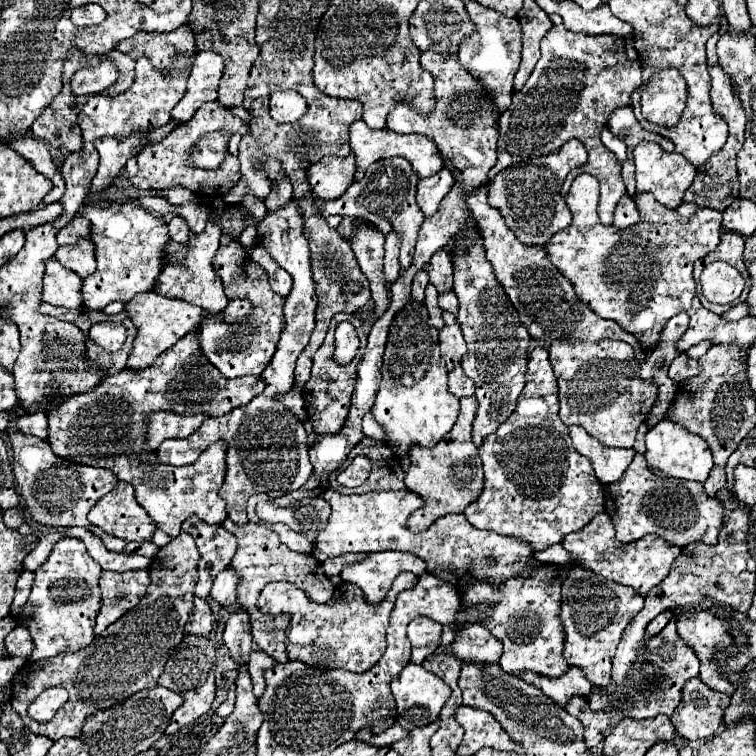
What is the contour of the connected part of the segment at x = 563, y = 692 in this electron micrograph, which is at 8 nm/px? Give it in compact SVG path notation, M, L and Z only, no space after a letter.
M570 668L566 676L558 676L550 680L548 676L538 676L536 672L520 672L516 674L520 680L526 680L542 690L550 700L554 700L558 706L566 706L572 696L588 696L594 688L580 672L580 668Z

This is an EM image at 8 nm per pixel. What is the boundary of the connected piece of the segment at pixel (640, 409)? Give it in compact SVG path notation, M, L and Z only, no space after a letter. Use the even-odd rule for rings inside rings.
M554 340L548 354L560 388L560 420L566 426L582 426L606 446L632 448L638 426L656 398L656 386L638 376L634 348L620 340L580 344Z

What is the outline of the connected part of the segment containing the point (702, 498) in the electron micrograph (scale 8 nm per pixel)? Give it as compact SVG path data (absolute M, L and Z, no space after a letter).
M644 454L634 456L622 480L604 488L604 496L606 512L612 516L616 538L622 544L640 540L646 534L658 534L676 546L686 546L698 540L704 544L716 544L724 524L722 504L708 496L702 484L678 478L662 478L654 474L646 464Z

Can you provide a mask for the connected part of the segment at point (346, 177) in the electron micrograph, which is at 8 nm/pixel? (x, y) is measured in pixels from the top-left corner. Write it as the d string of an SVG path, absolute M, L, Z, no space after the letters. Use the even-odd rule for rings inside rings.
M326 156L308 168L308 184L320 200L336 200L354 180L354 156Z

